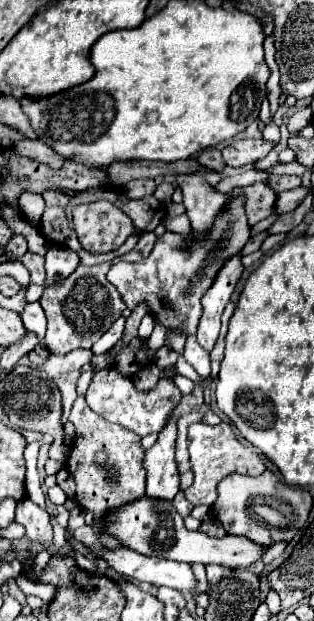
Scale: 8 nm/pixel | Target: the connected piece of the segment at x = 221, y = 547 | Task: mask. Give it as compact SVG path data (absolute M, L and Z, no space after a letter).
M136 500L136 504L128 504L128 508L120 508L120 512L112 512L112 536L120 536L126 548L132 548L146 556L160 556L176 562L200 562L200 564L220 564L226 568L248 568L262 560L262 554L268 546L254 544L244 536L224 536L224 538L210 538L204 532L196 530L190 532L184 528L182 516L176 512L172 504L164 504L158 500Z

